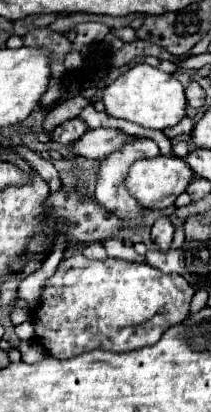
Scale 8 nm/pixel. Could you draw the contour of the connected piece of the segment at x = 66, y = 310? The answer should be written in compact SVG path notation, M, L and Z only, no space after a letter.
M79 252L71 258L63 258L55 274L43 284L39 306L31 318L35 326L35 342L39 342L49 352L49 356L55 358L79 356L95 348L109 352L129 352L135 348L151 346L161 338L163 330L187 318L193 294L195 290L177 274L163 274L149 264L131 264L115 258L105 262L89 260Z

